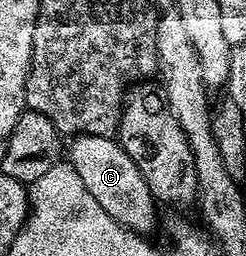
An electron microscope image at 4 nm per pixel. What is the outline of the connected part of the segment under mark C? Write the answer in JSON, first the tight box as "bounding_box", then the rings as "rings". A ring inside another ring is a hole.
{"bounding_box":[68,136,158,235],"rings":[[[75,136],[74,141],[68,145],[68,163],[76,171],[76,175],[80,175],[80,183],[84,183],[84,187],[88,187],[88,195],[92,195],[92,199],[96,199],[96,203],[100,203],[100,207],[104,207],[104,211],[108,211],[108,215],[112,215],[112,219],[116,219],[116,223],[120,223],[125,229],[131,229],[133,233],[141,233],[150,235],[150,232],[158,225],[158,209],[156,198],[144,175],[140,173],[140,167],[136,167],[136,163],[132,163],[132,159],[124,152],[121,145],[118,144],[114,137],[84,137]]]}

